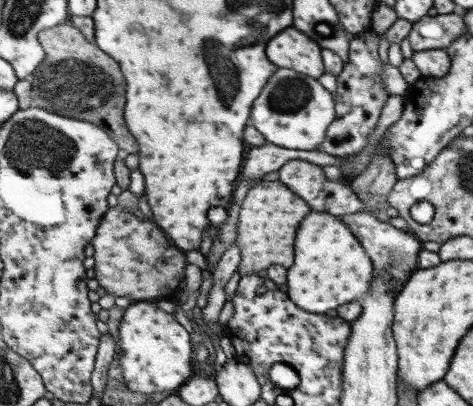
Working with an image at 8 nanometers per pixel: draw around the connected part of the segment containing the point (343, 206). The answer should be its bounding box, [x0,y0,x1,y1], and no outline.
[279,160,364,217]

